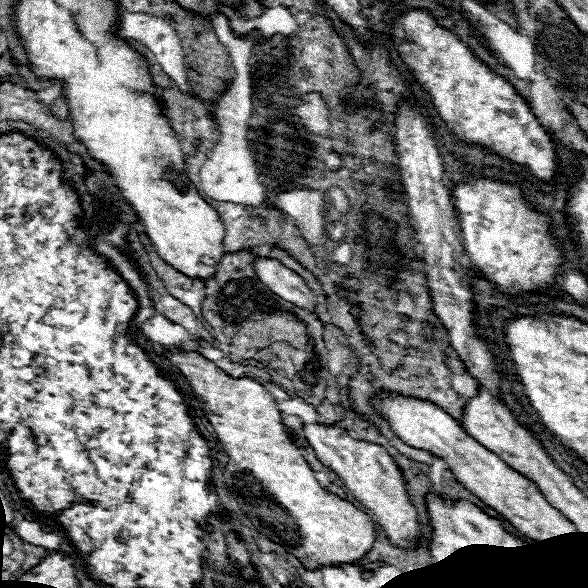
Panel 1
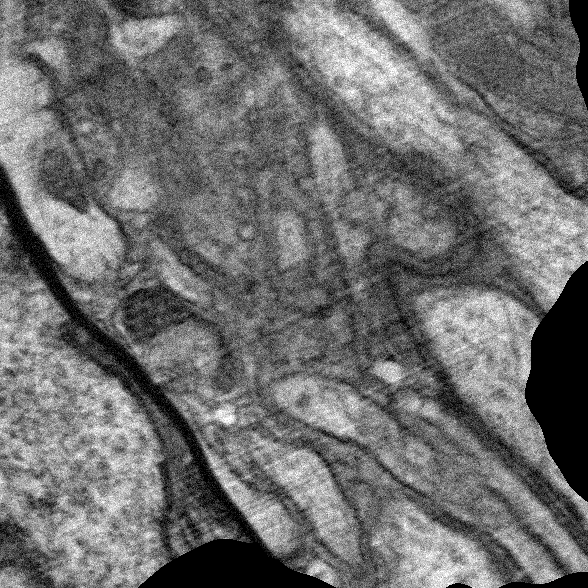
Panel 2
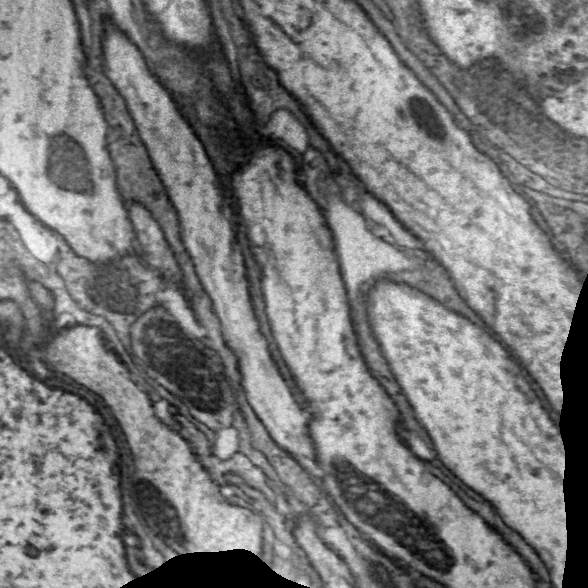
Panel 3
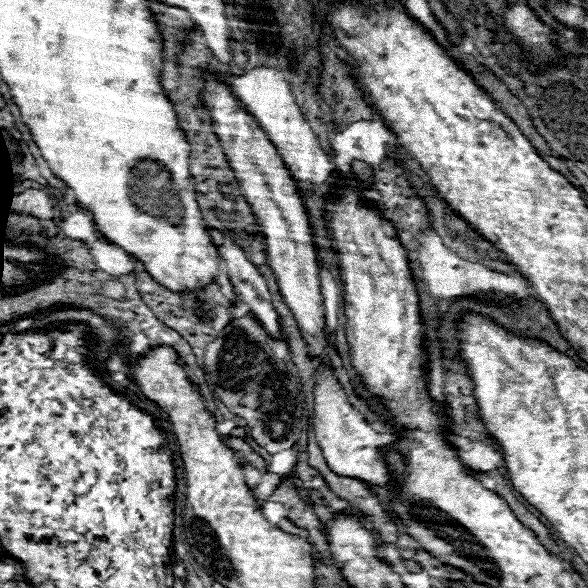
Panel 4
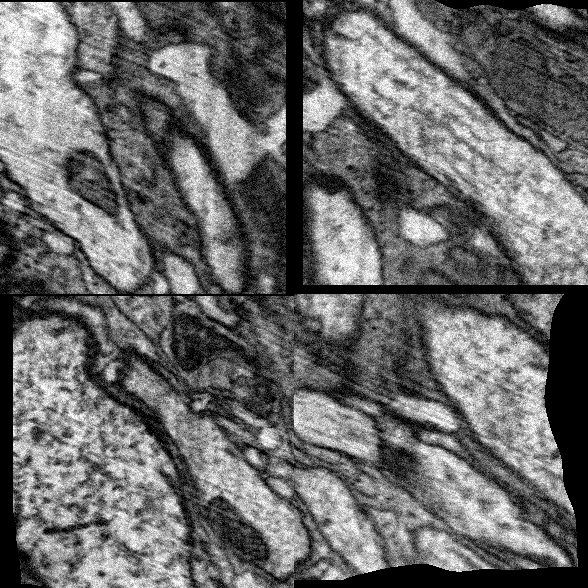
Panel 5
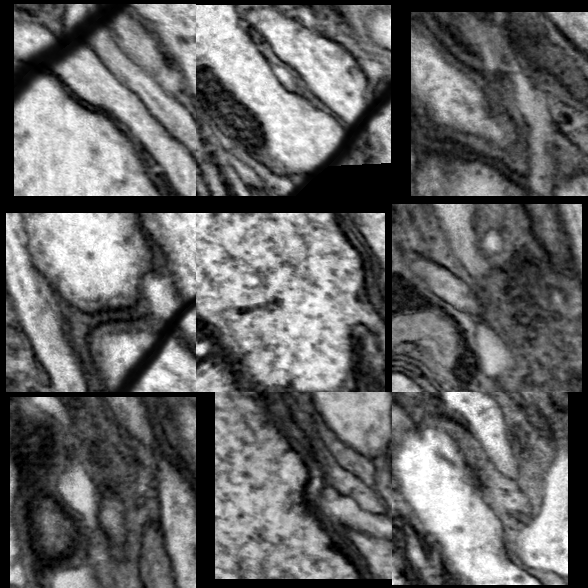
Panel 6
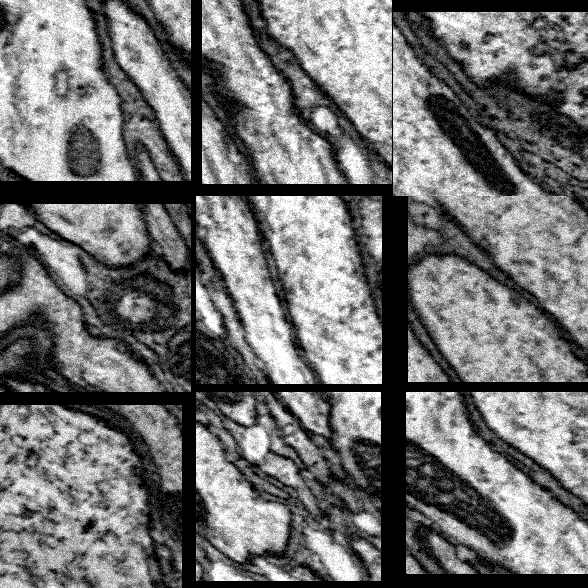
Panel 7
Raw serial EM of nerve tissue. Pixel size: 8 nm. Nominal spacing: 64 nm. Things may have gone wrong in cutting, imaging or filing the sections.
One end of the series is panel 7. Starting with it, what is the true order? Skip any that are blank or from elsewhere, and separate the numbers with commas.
7, 3, 4, 5, 2, 1, 6

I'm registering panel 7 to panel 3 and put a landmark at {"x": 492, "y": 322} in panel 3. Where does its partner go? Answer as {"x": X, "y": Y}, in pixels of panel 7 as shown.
{"x": 540, "y": 297}

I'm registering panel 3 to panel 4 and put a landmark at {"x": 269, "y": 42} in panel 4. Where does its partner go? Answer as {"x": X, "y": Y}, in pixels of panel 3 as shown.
{"x": 182, "y": 21}

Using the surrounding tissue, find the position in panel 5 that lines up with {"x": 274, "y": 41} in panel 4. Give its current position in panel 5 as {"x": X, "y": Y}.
{"x": 189, "y": 21}

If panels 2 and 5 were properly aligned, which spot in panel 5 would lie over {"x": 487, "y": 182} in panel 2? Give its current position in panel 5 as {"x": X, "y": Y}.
{"x": 535, "y": 218}

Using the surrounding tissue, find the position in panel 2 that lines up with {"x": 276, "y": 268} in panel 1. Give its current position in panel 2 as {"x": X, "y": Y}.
{"x": 187, "y": 274}

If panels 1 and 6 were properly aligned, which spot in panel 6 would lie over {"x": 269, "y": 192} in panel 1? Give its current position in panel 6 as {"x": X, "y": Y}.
{"x": 34, "y": 571}

